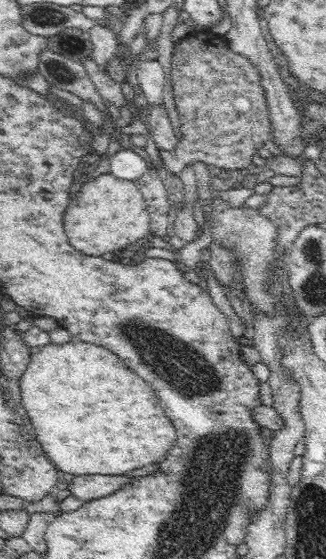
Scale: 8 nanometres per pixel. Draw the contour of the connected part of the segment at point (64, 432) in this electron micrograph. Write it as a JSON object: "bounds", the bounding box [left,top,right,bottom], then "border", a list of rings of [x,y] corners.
{"bounds":[18,339,175,476],"border":[[[76,339],[63,343],[49,343],[37,350],[33,350],[31,359],[29,360],[27,369],[18,377],[19,389],[21,390],[21,405],[27,411],[27,415],[34,428],[36,440],[42,446],[44,454],[50,463],[57,469],[61,469],[64,476],[71,475],[121,475],[121,473],[129,473],[133,469],[141,469],[147,467],[151,463],[159,463],[165,459],[165,455],[169,453],[169,449],[175,445],[175,427],[171,425],[171,421],[165,417],[151,385],[147,381],[143,381],[141,377],[137,377],[117,355],[111,355],[111,351],[103,349],[103,347],[95,347],[87,342],[81,342]]]}

